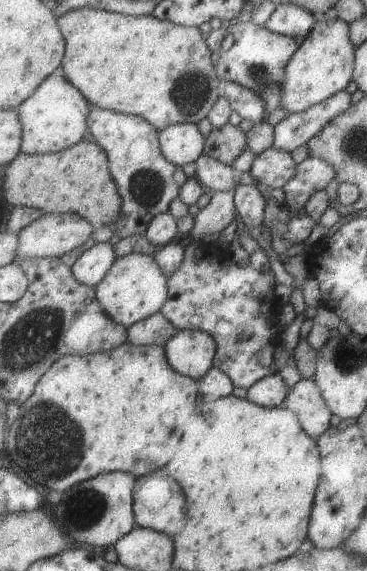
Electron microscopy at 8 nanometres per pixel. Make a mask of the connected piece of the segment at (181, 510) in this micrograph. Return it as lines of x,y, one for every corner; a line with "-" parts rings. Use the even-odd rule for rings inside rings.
145,475
138,479
135,487
134,511
137,526
155,529
155,531
161,531
169,537
175,537
177,533
185,531
185,525
187,525
187,499
185,499
185,493
175,483
169,503
155,505
155,503
149,503
151,495
145,495
145,489
149,487
149,481
151,481
151,477

